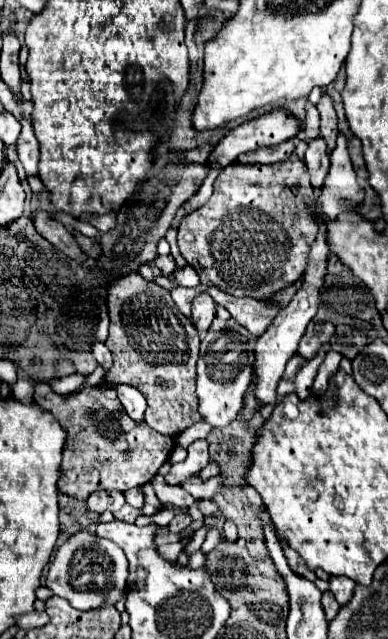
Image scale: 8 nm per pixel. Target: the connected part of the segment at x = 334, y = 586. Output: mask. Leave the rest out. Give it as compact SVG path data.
M337 576L337 578L329 578L329 586L331 586L331 592L335 594L337 602L343 606L351 600L351 594L353 594L353 586L355 582L351 578L345 578L345 576Z

